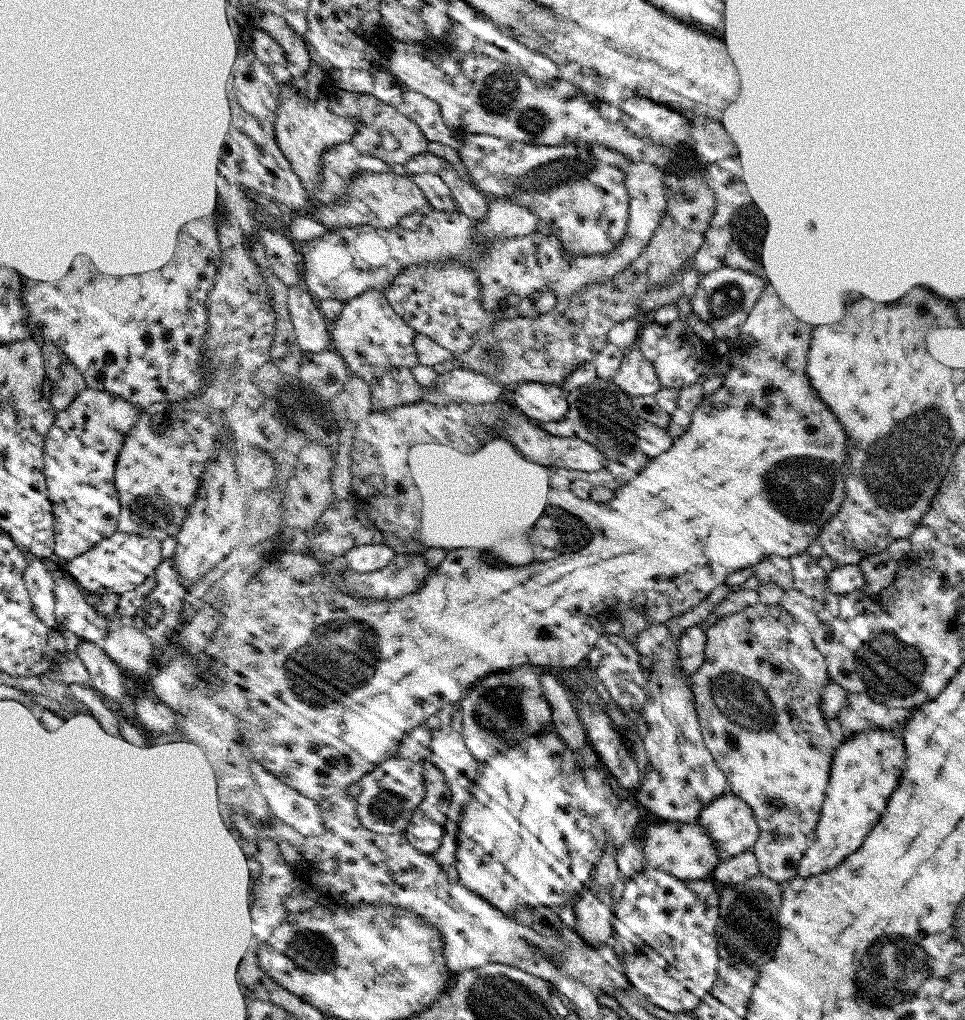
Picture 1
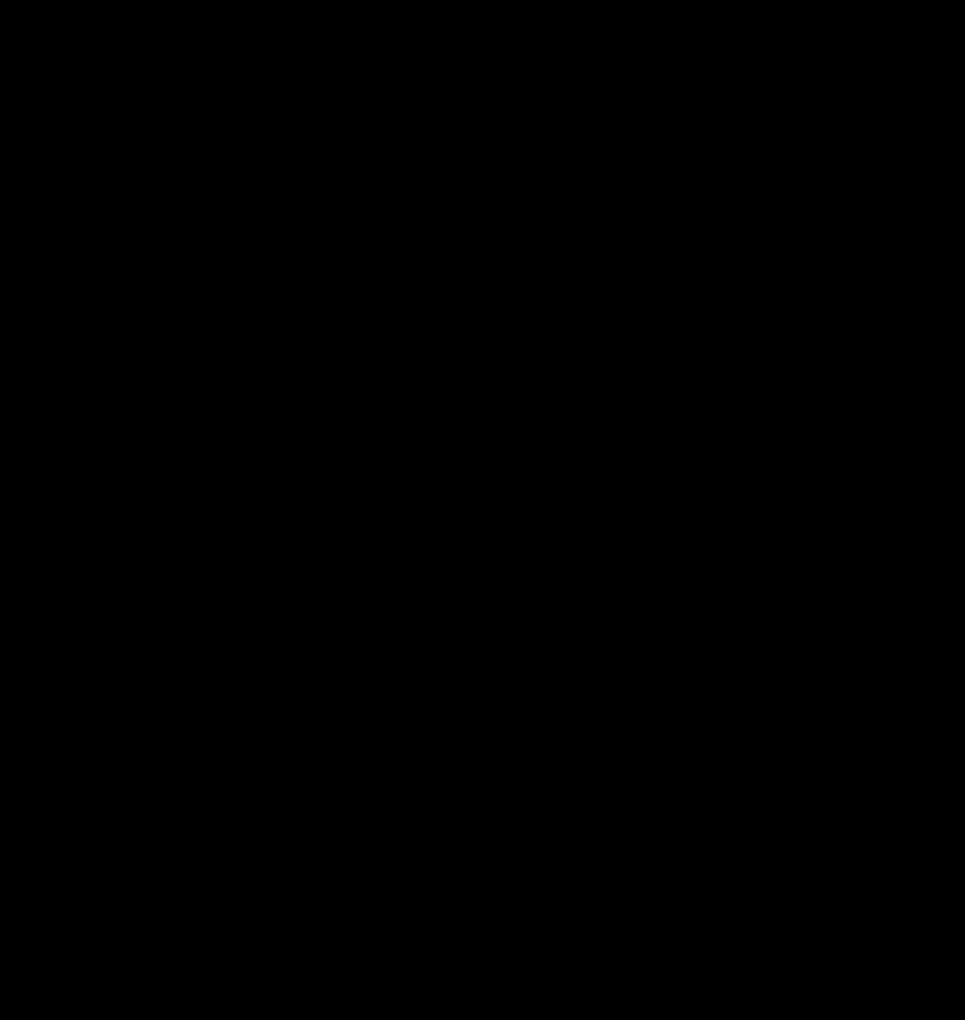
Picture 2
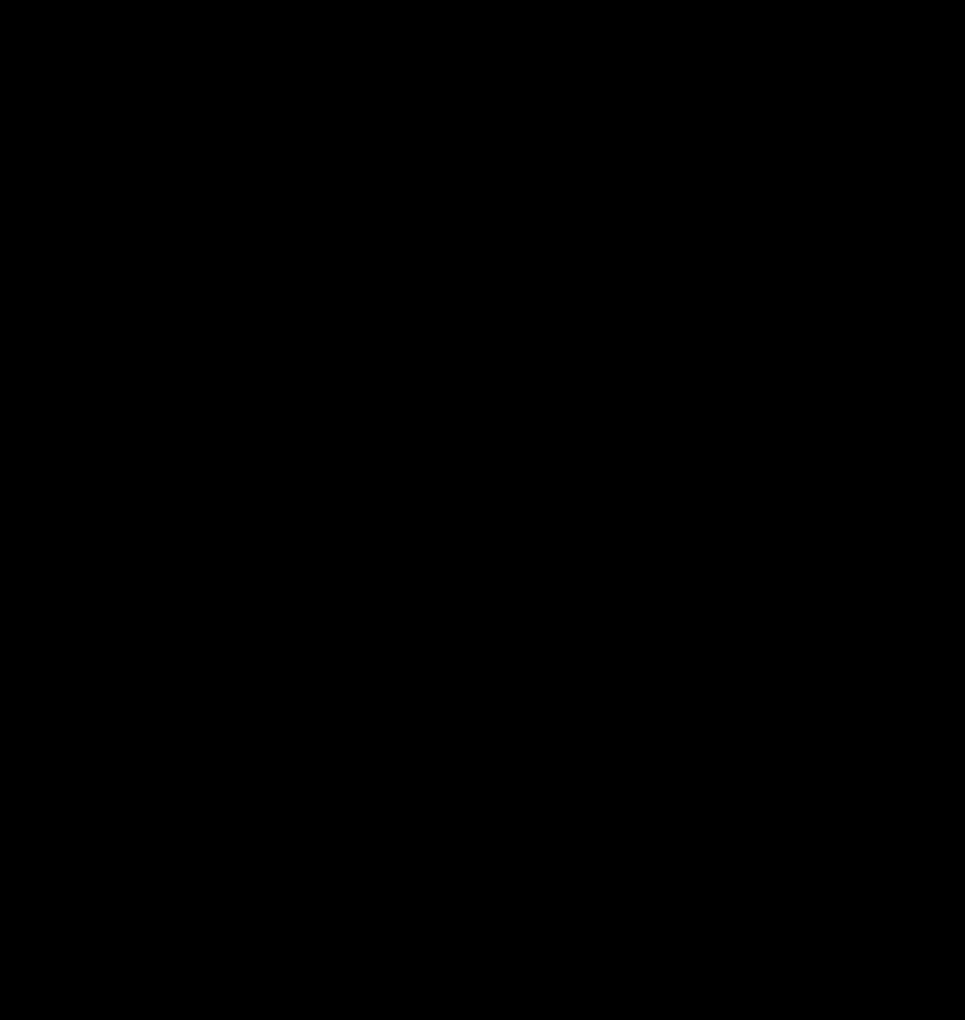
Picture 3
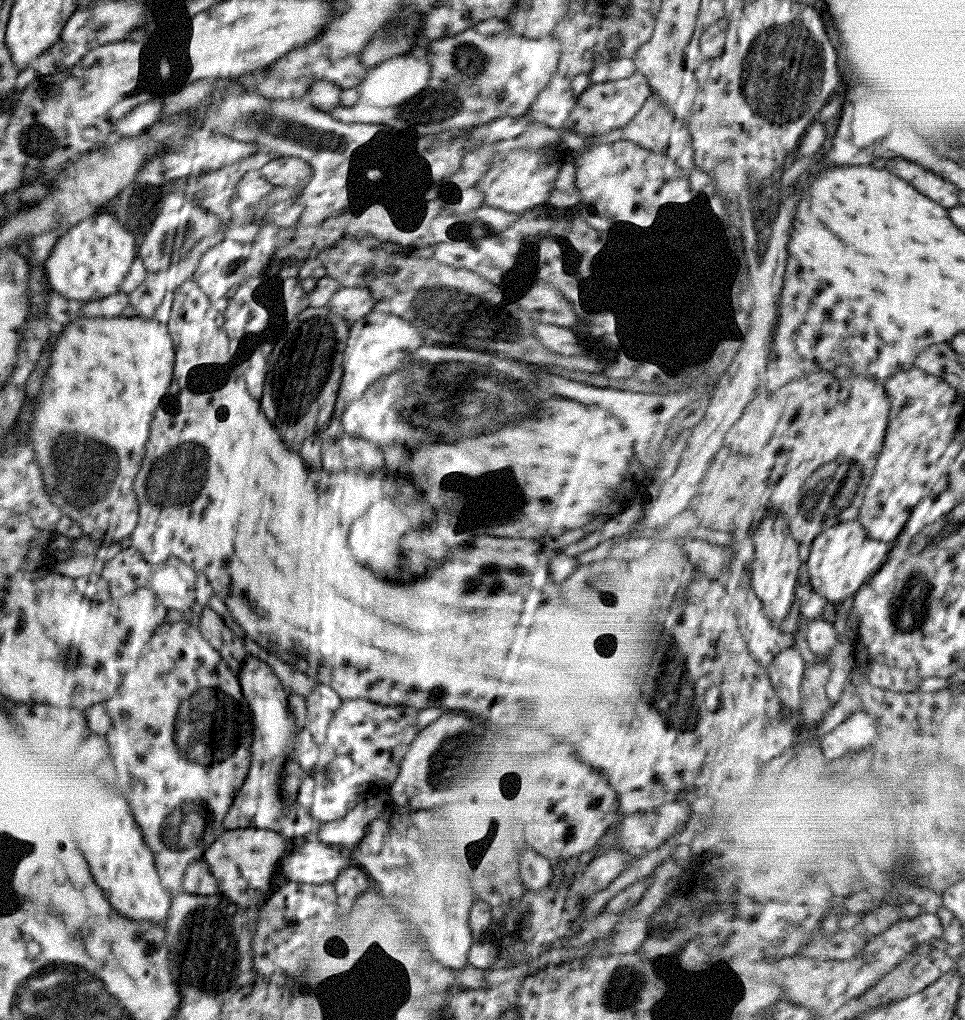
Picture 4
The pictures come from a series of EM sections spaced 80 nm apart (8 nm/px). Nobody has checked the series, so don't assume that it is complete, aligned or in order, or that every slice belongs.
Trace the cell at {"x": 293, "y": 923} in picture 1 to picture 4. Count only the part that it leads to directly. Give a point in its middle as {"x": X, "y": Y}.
{"x": 572, "y": 1015}

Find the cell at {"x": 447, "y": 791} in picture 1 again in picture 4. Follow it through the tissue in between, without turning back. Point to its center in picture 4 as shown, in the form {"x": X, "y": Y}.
{"x": 533, "y": 870}

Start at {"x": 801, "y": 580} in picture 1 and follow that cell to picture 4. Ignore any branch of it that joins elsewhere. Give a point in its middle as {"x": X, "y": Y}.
{"x": 123, "y": 572}

